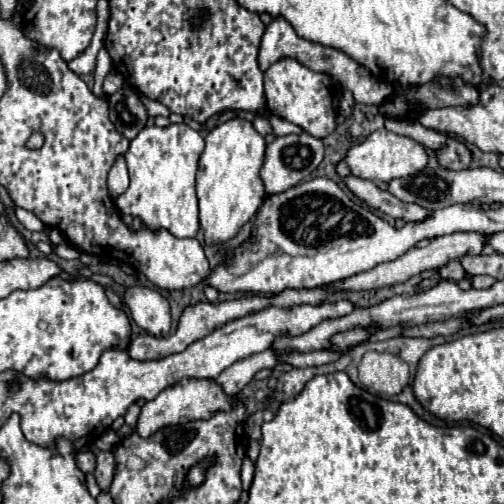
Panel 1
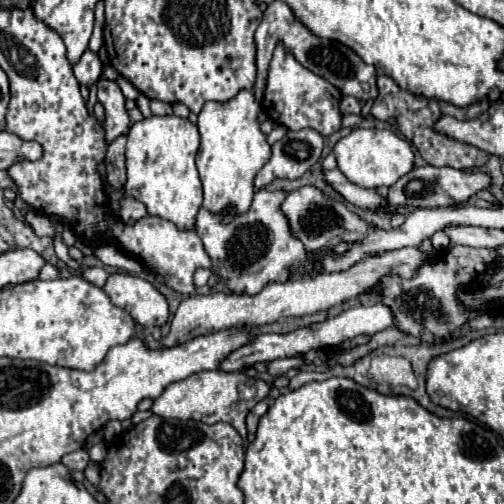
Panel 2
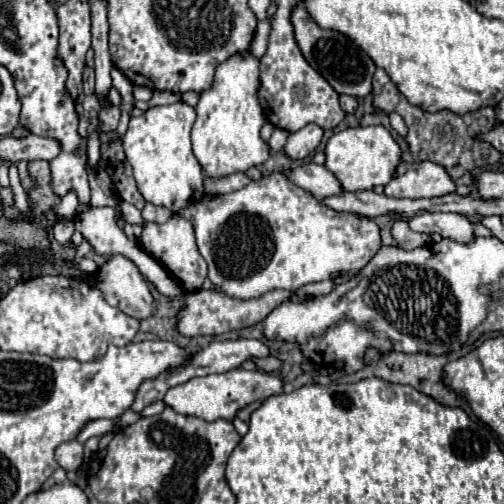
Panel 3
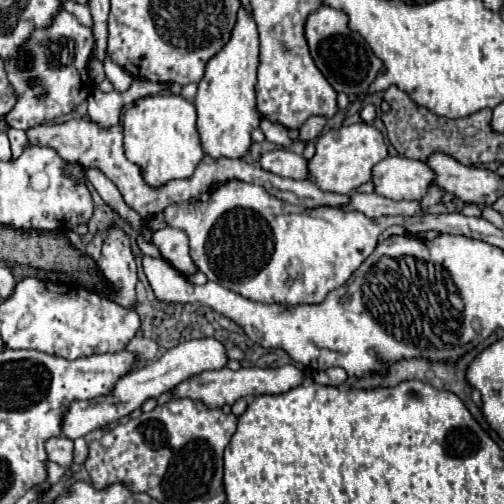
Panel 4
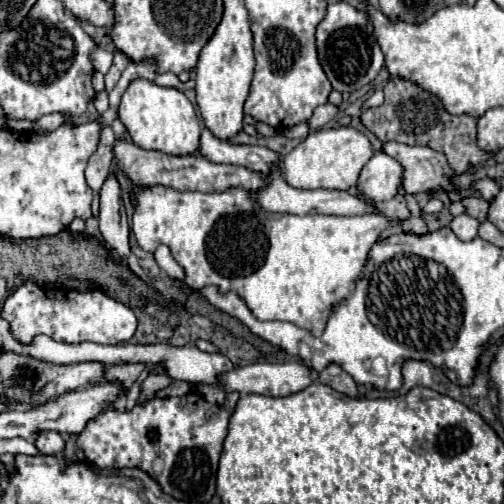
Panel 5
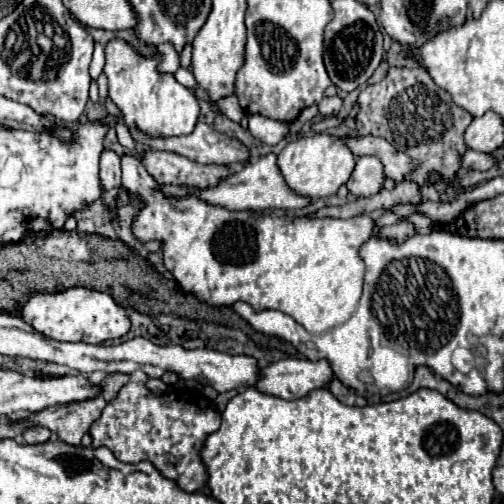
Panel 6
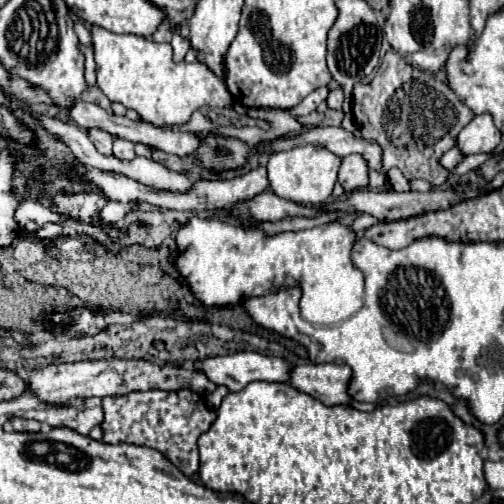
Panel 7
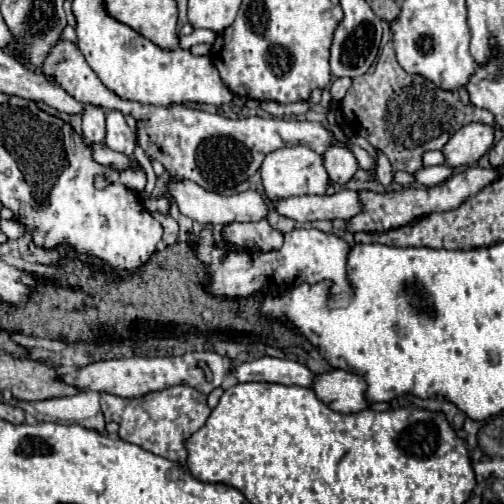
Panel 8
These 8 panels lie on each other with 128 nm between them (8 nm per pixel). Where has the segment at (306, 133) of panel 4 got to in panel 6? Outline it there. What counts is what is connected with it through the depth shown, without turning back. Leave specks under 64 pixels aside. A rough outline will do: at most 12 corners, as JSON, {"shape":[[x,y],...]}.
{"shape":[[338,96],[324,98],[318,104],[318,114],[324,118],[336,116],[342,108]]}

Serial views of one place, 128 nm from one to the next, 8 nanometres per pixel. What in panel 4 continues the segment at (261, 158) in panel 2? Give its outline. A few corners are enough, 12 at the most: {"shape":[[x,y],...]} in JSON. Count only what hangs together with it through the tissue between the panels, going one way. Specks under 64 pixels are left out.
{"shape":[[240,10],[194,106],[204,154],[250,152],[258,28]]}

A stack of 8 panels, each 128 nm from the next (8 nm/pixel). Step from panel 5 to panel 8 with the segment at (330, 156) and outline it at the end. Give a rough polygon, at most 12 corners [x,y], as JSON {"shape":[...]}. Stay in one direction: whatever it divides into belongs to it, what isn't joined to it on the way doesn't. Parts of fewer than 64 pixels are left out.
{"shape":[[304,146],[270,152],[262,170],[270,200],[326,194],[322,154]]}

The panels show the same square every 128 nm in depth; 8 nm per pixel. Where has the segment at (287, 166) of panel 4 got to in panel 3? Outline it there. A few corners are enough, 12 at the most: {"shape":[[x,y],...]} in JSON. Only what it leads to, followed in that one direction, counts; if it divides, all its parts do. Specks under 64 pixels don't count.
{"shape":[[314,162],[288,172],[288,180],[318,200],[344,192],[326,166]]}

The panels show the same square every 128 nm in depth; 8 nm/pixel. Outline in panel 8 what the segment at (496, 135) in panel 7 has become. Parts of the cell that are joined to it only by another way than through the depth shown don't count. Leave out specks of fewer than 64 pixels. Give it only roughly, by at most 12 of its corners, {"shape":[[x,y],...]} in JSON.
{"shape":[[470,122],[444,146],[452,168],[476,164],[494,144],[494,126]]}

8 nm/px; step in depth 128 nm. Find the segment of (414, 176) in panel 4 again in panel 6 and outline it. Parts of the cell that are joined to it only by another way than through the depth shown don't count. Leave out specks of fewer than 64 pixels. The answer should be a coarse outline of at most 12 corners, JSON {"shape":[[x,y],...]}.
{"shape":[[362,156],[348,180],[356,198],[384,188],[384,164]]}

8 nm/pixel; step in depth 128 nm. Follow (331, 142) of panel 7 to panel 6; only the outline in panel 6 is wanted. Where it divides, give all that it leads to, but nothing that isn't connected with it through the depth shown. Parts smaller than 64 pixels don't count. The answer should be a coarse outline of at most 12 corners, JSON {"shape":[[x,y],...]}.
{"shape":[[376,136],[344,138],[356,156],[372,154],[386,178],[404,182],[416,164],[406,152]]}

